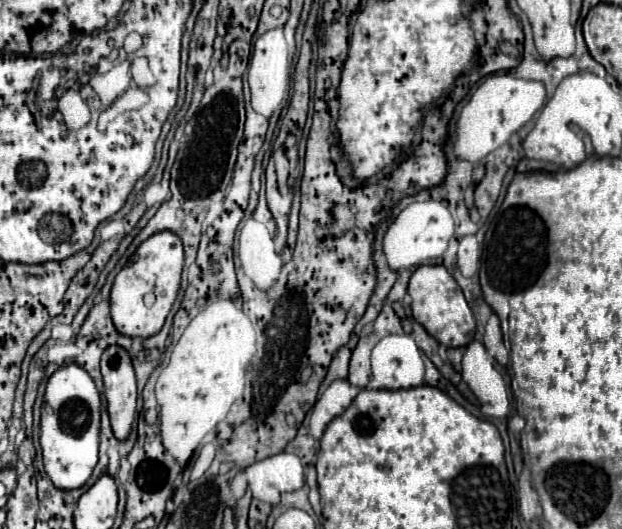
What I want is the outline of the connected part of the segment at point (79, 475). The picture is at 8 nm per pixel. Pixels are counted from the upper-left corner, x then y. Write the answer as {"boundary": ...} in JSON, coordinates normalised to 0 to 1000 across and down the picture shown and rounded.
{"boundary":[[[121,690],[95,694],[76,720],[72,766],[66,773],[66,853],[72,890],[88,921],[105,928],[137,917],[156,879],[159,853],[159,739],[143,705]]]}

